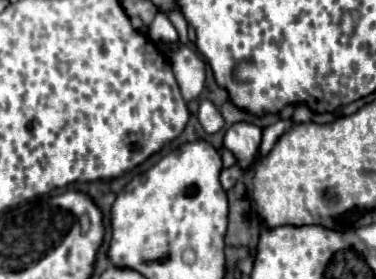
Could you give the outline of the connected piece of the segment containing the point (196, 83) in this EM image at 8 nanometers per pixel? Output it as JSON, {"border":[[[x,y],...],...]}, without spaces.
{"border":[[[180,47],[170,55],[173,73],[186,101],[192,101],[200,95],[206,79],[206,65],[200,55],[188,47]]]}

